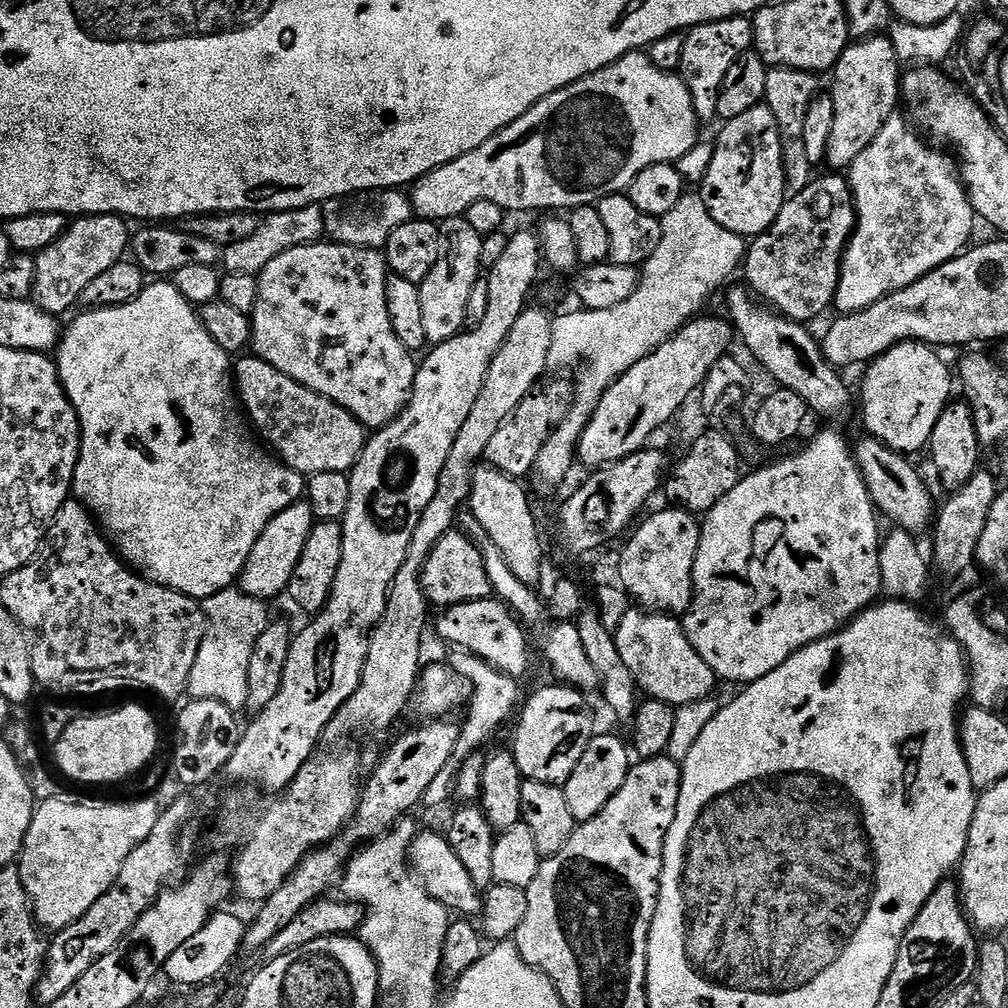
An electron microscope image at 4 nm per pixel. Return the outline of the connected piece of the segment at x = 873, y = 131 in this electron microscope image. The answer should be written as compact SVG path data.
M877 34L867 38L857 39L849 43L848 49L838 58L835 68L830 73L832 79L832 89L830 95L834 102L834 126L830 133L830 143L826 145L826 154L824 159L827 167L832 170L847 170L852 167L854 158L878 138L882 126L891 116L897 115L899 105L902 100L902 68L894 54L894 46L887 35Z

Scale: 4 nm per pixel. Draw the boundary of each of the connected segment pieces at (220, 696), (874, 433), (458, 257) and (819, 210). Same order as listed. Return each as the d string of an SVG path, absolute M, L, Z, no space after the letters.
M239 587L223 588L206 601L208 629L202 638L194 670L190 670L187 695L194 700L217 700L227 708L240 710L246 702L246 670L258 634L270 623L269 605L241 592Z
M905 342L872 361L858 392L860 416L869 437L881 440L896 452L913 454L929 447L934 426L948 407L954 388L954 376L948 373L935 347L919 342Z
M457 218L443 221L442 232L450 247L441 255L434 270L430 270L430 274L420 284L422 323L428 344L432 346L446 342L465 331L463 318L470 292L474 289L476 280L481 279L482 276L480 259L484 237L478 234L478 230L473 230L470 222Z
M840 174L813 179L806 190L789 195L778 218L747 245L742 276L767 307L797 322L809 322L833 307L840 259L856 229L852 188Z

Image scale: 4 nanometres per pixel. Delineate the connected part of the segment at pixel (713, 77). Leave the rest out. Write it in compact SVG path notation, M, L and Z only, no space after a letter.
M733 16L731 20L706 22L691 29L684 38L684 45L680 48L678 75L684 81L686 90L690 90L697 121L715 121L718 117L718 94L722 90L726 73L742 54L752 48L751 19L748 16Z

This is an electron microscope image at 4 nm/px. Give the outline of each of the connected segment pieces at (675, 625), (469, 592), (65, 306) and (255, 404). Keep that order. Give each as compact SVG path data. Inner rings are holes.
M630 610L614 633L618 654L636 680L637 689L645 697L673 706L707 700L718 685L718 677L694 650L684 633L683 623L675 616L653 614L647 610Z
M453 530L438 538L438 546L430 550L426 566L420 575L422 590L429 605L437 609L453 608L462 602L478 602L493 595L490 578L486 574L486 562L481 545L475 544L473 537L463 530Z
M98 214L97 216L81 216L69 223L67 230L46 250L35 253L36 277L34 278L34 290L32 300L43 312L48 312L54 317L63 317L63 312L68 312L72 307L80 304L80 295L94 278L99 278L110 266L114 266L119 260L125 259L130 252L130 227L129 221L123 216L111 216L110 214Z
M255 354L241 355L235 361L234 388L251 427L288 467L305 478L314 474L351 473L364 449L366 429L345 408L294 382L294 378Z

